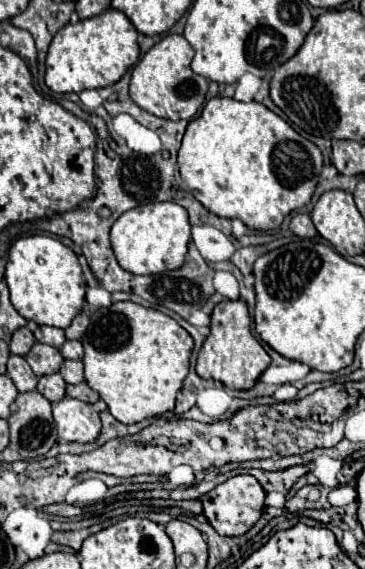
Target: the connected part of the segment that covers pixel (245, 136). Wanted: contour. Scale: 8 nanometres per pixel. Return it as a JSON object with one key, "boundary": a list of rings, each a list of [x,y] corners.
{"boundary":[[[211,98],[201,116],[191,120],[179,149],[181,188],[191,192],[209,212],[223,218],[239,218],[247,228],[273,230],[279,228],[283,218],[305,206],[317,186],[323,166],[321,150],[297,134],[281,116],[271,112],[259,102],[237,102],[233,98]]]}

